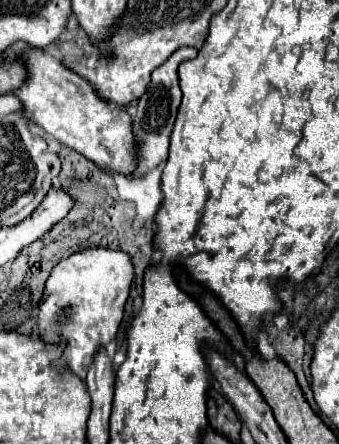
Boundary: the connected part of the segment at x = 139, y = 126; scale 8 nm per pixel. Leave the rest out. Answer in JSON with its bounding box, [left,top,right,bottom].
[133,47,197,177]

